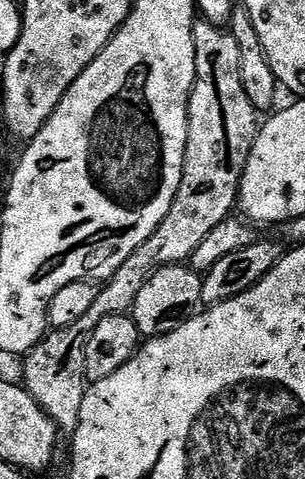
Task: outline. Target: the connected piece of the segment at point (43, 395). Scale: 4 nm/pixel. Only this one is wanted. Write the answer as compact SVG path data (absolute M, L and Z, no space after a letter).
M201 19L193 26L195 35L195 83L189 96L189 134L187 135L187 147L185 148L185 162L183 163L183 179L179 183L179 191L171 203L171 211L167 211L167 219L159 223L159 227L143 243L143 247L135 247L131 255L127 255L127 263L119 267L108 281L104 282L97 290L97 298L90 309L83 314L71 327L53 329L46 333L45 338L33 348L24 358L25 378L23 384L27 392L37 400L39 407L47 411L47 415L57 425L62 434L71 435L77 429L79 411L83 407L83 399L87 388L85 375L85 356L87 355L87 343L91 331L103 323L111 315L129 313L132 310L135 299L139 299L139 291L143 291L143 283L168 265L179 265L188 262L192 258L195 247L219 227L234 212L239 201L241 192L241 180L243 171L247 167L247 159L251 155L251 147L257 138L259 128L259 112L252 105L251 99L247 99L247 91L243 91L243 79L239 75L239 43L235 43L233 34L228 28L213 25L209 21Z

